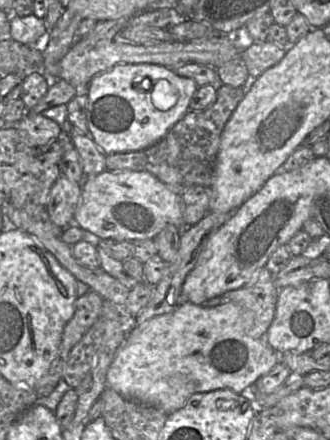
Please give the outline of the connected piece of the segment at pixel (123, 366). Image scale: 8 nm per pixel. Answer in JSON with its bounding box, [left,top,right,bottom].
[106,301,279,415]

